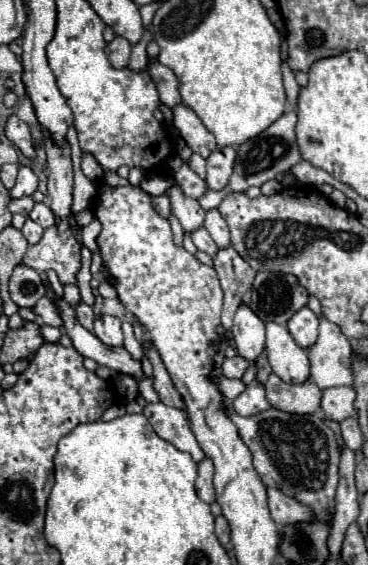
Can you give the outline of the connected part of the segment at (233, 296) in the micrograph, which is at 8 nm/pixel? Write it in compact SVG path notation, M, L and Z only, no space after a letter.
M233 246L219 248L219 252L213 258L213 266L217 270L221 288L225 292L225 304L221 314L221 324L225 330L231 330L233 316L243 300L243 294L251 288L255 270L235 252Z

